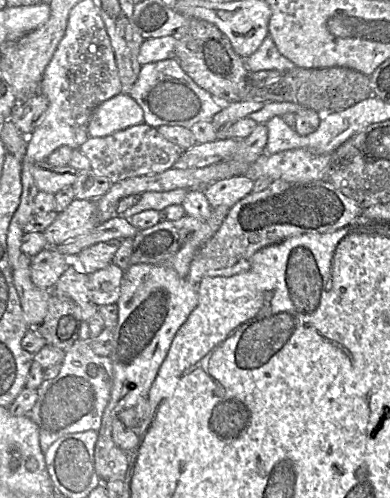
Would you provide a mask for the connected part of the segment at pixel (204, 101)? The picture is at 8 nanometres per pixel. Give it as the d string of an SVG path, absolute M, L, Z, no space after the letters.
M174 56L142 65L138 79L131 87L129 95L142 108L144 122L156 129L163 125L182 126L190 129L197 122L211 121L224 105L199 87L183 71Z

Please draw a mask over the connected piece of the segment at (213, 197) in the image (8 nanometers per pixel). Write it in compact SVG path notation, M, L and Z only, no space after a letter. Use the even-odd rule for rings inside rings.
M237 175L224 180L220 180L208 185L204 190L205 196L210 204L210 206L214 209L219 206L227 206L231 208L235 205L239 200L247 196L252 192L254 181L245 175Z

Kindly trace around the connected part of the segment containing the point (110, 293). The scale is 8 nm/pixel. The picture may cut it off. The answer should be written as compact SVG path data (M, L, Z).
M111 263L88 275L88 289L97 306L103 307L117 303L124 271L116 264Z

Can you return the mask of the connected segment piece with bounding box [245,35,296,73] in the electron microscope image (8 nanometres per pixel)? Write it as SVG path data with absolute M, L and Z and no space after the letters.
M269 35L265 37L259 48L245 59L245 64L250 72L277 70L285 73L296 67L278 51Z

